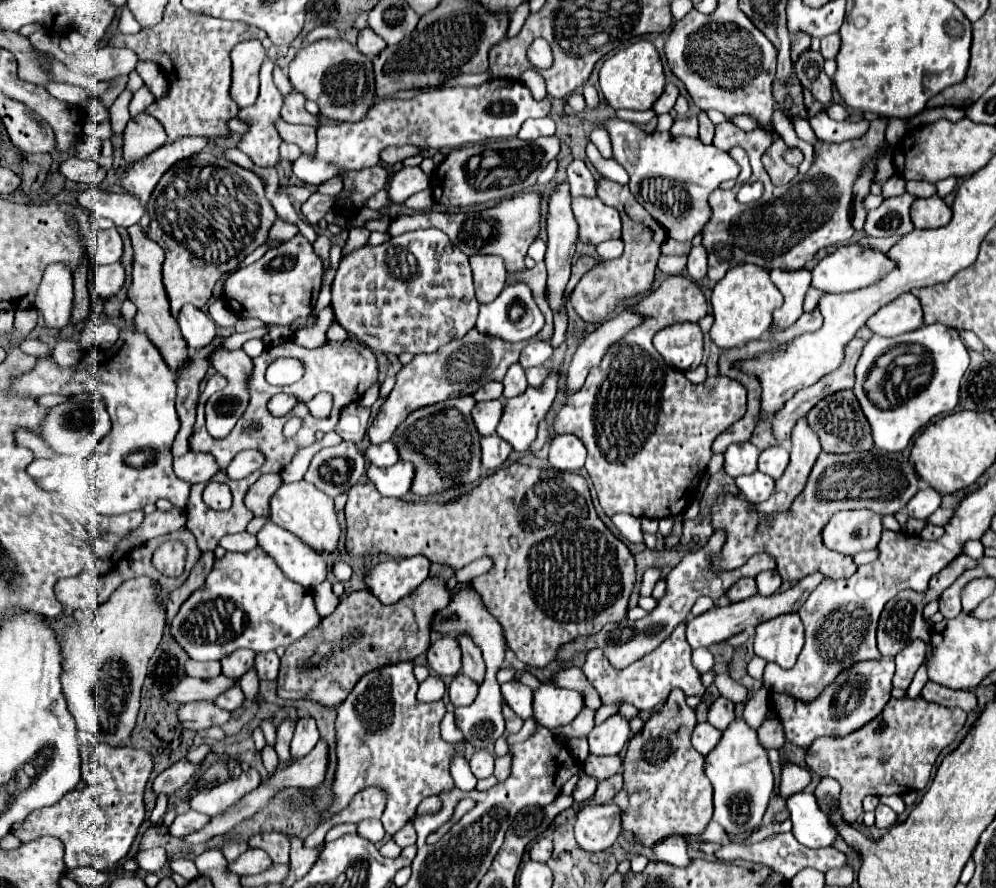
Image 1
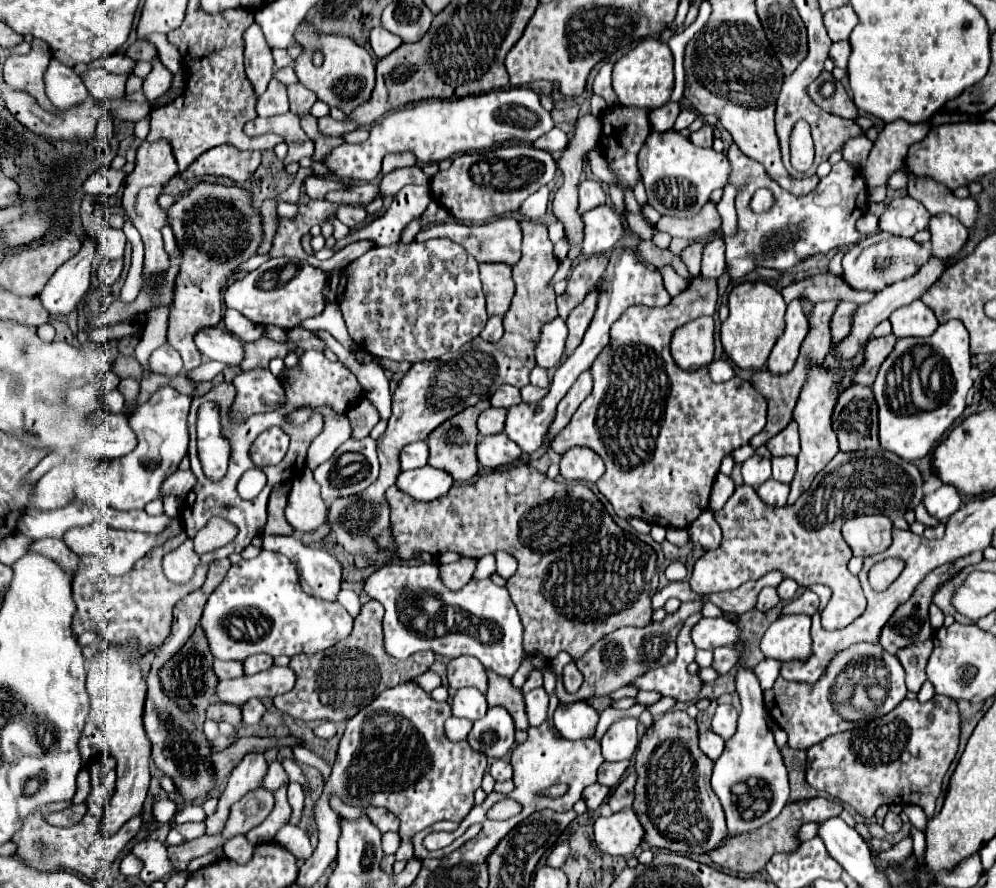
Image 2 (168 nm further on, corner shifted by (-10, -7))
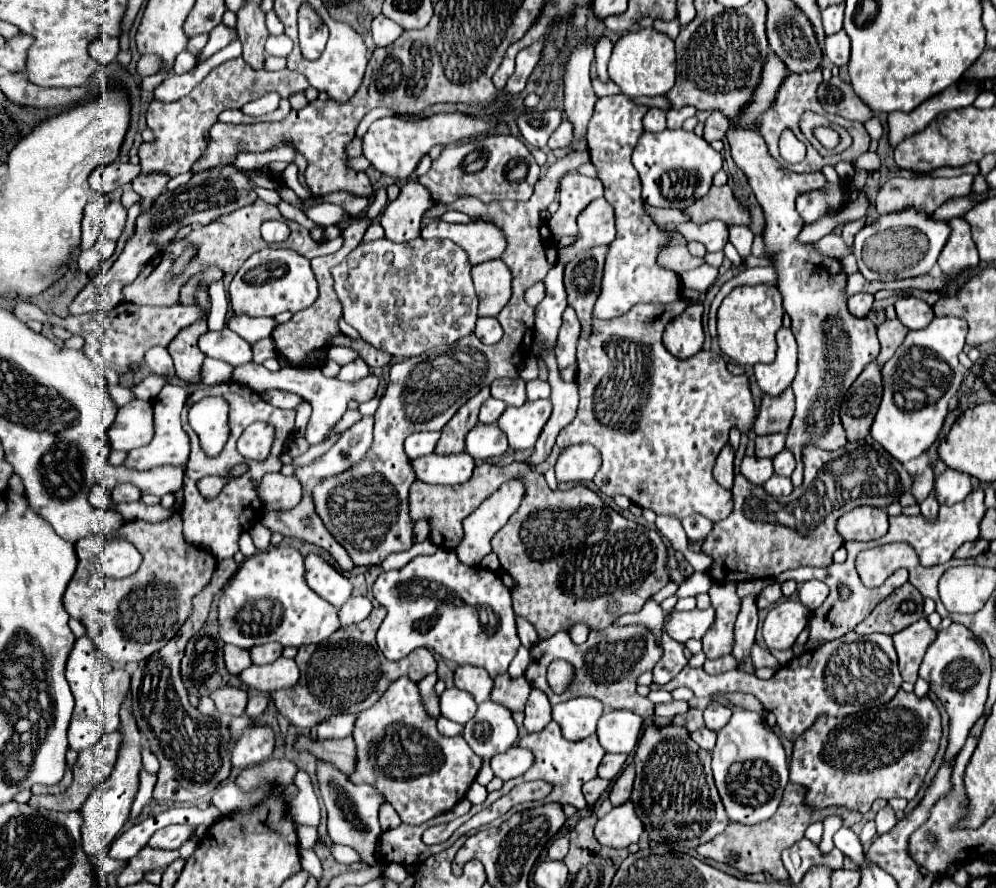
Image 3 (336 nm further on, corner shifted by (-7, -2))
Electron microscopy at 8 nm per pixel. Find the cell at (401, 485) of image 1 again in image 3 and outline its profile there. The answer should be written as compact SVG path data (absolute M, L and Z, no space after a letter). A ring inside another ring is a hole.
M429 453L413 459L411 467L415 471L415 477L427 485L459 485L471 477L475 461L467 453L451 457Z

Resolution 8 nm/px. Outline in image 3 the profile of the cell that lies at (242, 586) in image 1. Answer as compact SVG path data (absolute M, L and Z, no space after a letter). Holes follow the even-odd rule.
M269 547L267 551L261 551L239 567L239 571L229 579L229 583L223 589L223 595L217 603L217 621L219 621L219 637L223 643L251 649L255 645L263 643L281 643L283 647L301 647L311 645L327 639L331 633L335 633L339 623L339 609L335 609L331 603L321 599L315 591L307 587L303 581L303 555L293 547Z

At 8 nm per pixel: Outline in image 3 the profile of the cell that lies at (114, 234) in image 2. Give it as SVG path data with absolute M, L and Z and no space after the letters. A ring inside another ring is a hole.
M111 201L107 205L107 211L103 215L103 233L111 241L117 241L121 237L123 225L125 225L125 217L127 217L127 211L123 209L123 205L119 201Z

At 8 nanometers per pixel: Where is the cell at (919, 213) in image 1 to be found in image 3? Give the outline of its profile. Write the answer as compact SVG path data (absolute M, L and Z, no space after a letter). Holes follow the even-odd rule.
M953 217L947 221L951 227L951 237L939 255L939 267L945 275L959 273L967 267L975 267L979 263L977 247L971 239L969 223L963 217Z

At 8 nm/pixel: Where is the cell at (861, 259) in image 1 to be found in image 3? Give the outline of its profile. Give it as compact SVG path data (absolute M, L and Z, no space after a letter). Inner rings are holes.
M909 209L907 213L889 213L889 215L881 215L875 223L865 225L855 235L853 255L857 257L859 273L867 281L895 281L895 279L905 279L905 277L927 275L933 269L933 265L937 263L937 257L949 237L949 233L951 233L951 229L945 225L945 221L937 223L931 217L923 217L923 213L915 213L915 209ZM867 243L871 247L869 253L877 255L875 257L877 263L869 265L865 261L863 253L865 253ZM883 249L885 249L885 255L883 255ZM877 267L881 267L881 269L877 269Z

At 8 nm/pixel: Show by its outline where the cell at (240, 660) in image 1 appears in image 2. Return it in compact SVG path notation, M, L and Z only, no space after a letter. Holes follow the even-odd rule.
M254 654L254 656L250 656L250 658L244 660L244 672L246 674L258 674L258 672L268 670L272 664L274 664L274 658L272 656Z

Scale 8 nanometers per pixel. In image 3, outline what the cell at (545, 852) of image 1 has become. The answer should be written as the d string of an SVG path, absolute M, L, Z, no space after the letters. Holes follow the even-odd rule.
M557 837L551 847L549 847L549 859L563 859L569 851L569 839L567 837Z

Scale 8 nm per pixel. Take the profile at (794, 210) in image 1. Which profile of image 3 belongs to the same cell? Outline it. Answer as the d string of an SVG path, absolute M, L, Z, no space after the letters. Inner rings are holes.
M839 179L837 183L827 181L821 191L801 193L796 199L796 206L797 211L801 211L805 225L825 217L831 209L841 209L845 205L845 197L843 197L845 187L847 187L847 181Z

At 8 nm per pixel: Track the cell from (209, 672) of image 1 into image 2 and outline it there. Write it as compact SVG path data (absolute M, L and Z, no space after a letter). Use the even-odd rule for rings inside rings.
M214 660L214 672L220 680L238 678L238 676L244 674L242 662L226 662L226 660Z

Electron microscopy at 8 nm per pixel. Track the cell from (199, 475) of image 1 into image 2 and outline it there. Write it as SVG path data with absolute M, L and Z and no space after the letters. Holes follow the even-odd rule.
M178 470L170 478L166 478L166 482L162 482L162 496L168 496L168 494L184 496L194 488L194 484L196 484L196 478L194 478L194 474L190 470L188 472Z

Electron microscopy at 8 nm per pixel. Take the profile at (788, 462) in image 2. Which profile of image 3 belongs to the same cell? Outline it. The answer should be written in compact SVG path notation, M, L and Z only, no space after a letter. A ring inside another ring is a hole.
M785 449L783 453L775 455L775 457L773 457L773 467L775 467L775 473L777 473L777 475L791 477L791 473L793 473L793 469L795 469L793 453L791 453L789 449Z

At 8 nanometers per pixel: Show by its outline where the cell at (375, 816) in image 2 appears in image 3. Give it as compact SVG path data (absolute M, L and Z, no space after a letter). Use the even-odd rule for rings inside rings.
M385 803L385 805L381 805L381 809L379 809L379 823L381 823L381 829L387 831L387 829L393 829L393 827L399 827L401 819L399 819L399 815L395 813L395 809Z

